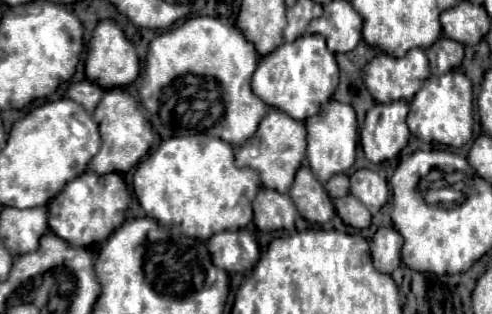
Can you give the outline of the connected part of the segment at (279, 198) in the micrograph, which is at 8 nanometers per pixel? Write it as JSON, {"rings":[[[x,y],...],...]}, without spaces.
{"rings":[[[261,187],[255,201],[255,225],[261,231],[279,231],[279,229],[293,229],[297,209],[287,193],[277,193],[275,189]]]}

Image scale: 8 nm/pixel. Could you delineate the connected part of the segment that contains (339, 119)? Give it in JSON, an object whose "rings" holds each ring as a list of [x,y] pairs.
{"rings":[[[329,101],[321,107],[321,111],[305,121],[307,127],[307,161],[317,173],[317,179],[325,183],[329,177],[337,173],[345,173],[355,163],[355,149],[357,149],[357,117],[351,105]]]}

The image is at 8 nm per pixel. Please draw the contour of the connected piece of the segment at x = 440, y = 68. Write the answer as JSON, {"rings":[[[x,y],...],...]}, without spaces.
{"rings":[[[439,37],[425,53],[429,57],[433,75],[445,75],[457,69],[463,61],[463,45],[447,37]]]}

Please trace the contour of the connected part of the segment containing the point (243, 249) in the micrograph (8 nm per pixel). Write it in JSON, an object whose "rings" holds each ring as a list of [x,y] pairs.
{"rings":[[[247,229],[221,231],[207,241],[213,265],[227,273],[248,274],[260,258],[258,242]]]}

